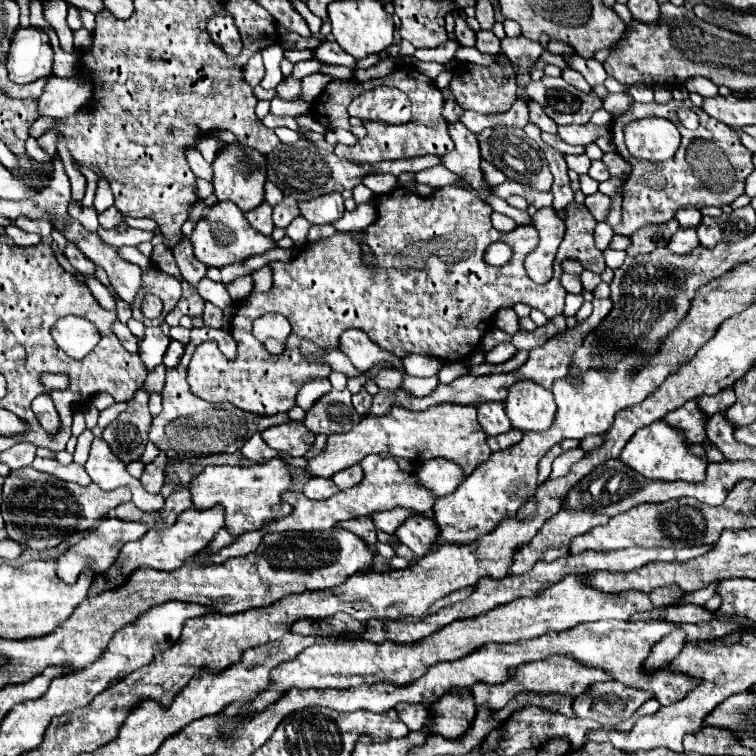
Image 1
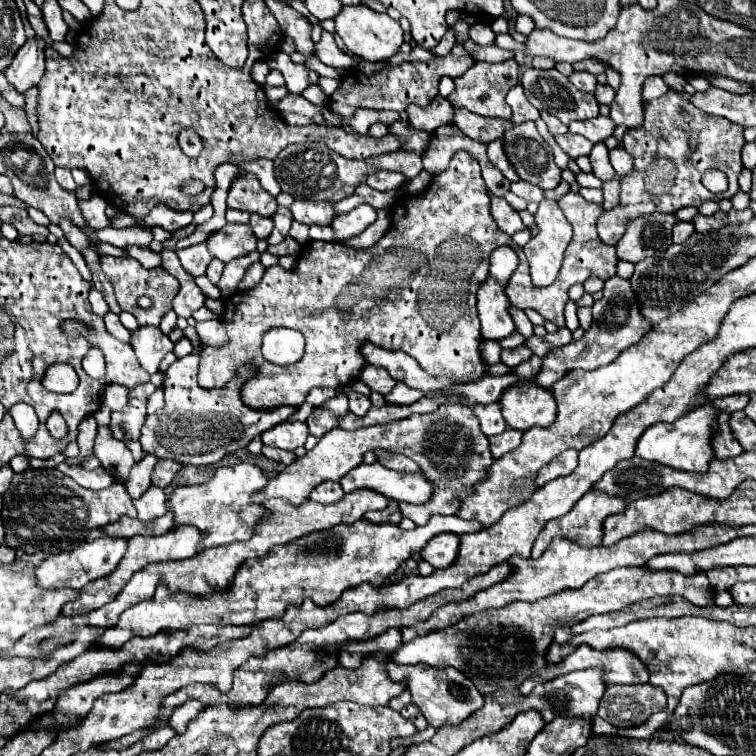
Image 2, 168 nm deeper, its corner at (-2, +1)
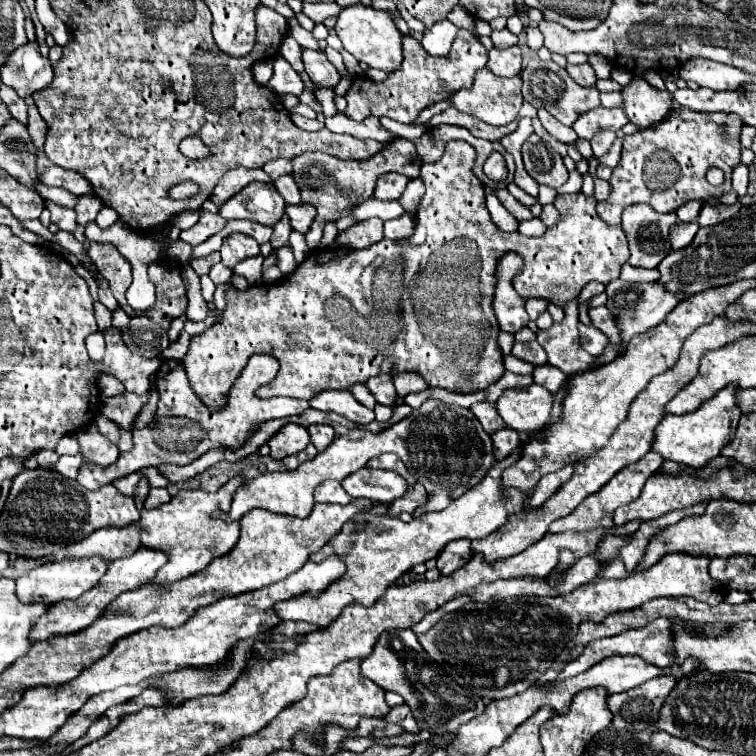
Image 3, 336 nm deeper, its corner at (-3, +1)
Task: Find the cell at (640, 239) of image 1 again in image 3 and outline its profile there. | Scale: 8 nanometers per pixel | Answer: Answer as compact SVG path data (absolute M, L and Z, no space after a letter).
M648 205L626 207L622 213L622 229L630 245L628 263L654 269L672 251L668 231L676 221L676 213L658 213Z

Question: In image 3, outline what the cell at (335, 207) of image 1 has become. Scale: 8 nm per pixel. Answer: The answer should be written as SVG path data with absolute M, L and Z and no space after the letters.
M300 203L300 205L288 205L286 207L286 215L290 217L292 229L296 229L300 233L306 233L310 223L316 217L316 211L308 203Z

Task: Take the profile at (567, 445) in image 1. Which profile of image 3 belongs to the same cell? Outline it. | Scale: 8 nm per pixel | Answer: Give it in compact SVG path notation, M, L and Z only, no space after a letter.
M566 465L566 467L562 467L560 471L542 477L542 479L538 481L538 485L536 485L534 495L530 497L530 507L540 507L540 503L544 503L546 499L550 499L550 495L554 495L554 491L556 491L562 483L566 483L570 477L572 477L572 465Z

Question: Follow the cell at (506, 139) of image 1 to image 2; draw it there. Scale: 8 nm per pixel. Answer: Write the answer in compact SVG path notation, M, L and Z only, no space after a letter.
M533 121L521 123L505 133L505 151L523 181L541 189L555 189L561 183L561 169L553 161L553 151L537 135Z

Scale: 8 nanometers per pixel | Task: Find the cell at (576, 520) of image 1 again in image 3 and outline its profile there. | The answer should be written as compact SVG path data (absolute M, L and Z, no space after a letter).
M646 453L638 463L632 463L632 465L628 465L628 467L624 467L622 471L618 471L600 491L596 491L596 493L592 493L588 499L584 499L570 515L566 515L566 517L562 517L562 519L558 519L558 521L554 521L552 525L550 525L550 533L558 533L558 531L592 531L592 529L612 529L614 527L614 523L612 523L612 515L614 515L614 511L618 509L618 507L622 507L622 505L628 505L628 503L632 503L638 495L640 495L640 491L642 491L642 487L644 487L644 483L646 483L646 479L650 477L650 475L654 475L654 471L656 471L656 467L660 467L660 463L662 463L662 459L660 459L660 455L656 455L656 453Z

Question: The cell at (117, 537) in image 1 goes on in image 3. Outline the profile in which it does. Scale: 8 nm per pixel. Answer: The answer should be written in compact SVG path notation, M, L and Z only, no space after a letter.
M96 557L90 559L62 559L62 561L50 561L44 563L30 573L22 575L16 579L16 595L22 601L48 601L48 603L58 603L62 599L78 599L82 593L92 589L106 573L108 561Z

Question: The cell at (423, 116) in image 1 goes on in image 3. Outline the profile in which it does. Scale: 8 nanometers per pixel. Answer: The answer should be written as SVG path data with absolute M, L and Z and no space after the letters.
M460 29L456 37L468 39L468 41L454 41L456 45L450 49L450 55L446 57L432 57L424 51L424 47L416 39L404 37L404 43L402 43L404 61L394 73L388 75L386 81L378 83L368 77L356 77L352 81L350 89L344 95L348 101L346 115L356 121L370 115L386 115L396 121L414 121L424 107L446 99L458 89L470 87L474 73L486 65L488 51L478 41L478 37L472 35L472 31L468 29Z

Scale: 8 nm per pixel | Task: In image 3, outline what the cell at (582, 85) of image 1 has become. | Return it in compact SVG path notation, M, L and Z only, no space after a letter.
M586 63L586 65L568 65L566 71L572 79L576 79L576 83L580 83L584 87L592 87L596 83L596 75L594 75L594 69L590 67L590 63Z

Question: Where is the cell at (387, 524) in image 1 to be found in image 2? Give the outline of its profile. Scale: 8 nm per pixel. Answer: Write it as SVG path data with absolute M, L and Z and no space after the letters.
M443 403L433 413L411 415L403 421L361 427L355 431L345 431L339 427L329 431L311 451L307 451L305 457L295 459L295 463L283 467L281 473L271 477L267 487L252 495L250 502L261 504L267 499L279 498L297 507L305 499L309 499L309 493L315 489L315 485L323 481L339 481L361 463L367 451L375 449L385 449L411 457L421 467L423 475L427 475L427 479L435 483L435 491L427 503L399 503L403 517L409 517L415 525L425 525L435 513L455 515L459 511L459 503L467 499L471 491L475 491L475 483L481 483L487 477L487 467L491 467L493 463L489 441L483 435L479 421L473 415L473 409L459 403Z

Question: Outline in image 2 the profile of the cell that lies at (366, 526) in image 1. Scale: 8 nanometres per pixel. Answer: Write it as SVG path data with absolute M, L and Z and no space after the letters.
M391 501L383 511L369 511L365 515L365 519L373 521L373 523L399 523L403 519L403 515L399 511L399 503Z

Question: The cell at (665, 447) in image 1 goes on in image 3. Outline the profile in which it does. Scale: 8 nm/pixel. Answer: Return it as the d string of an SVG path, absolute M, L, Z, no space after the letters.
M726 387L726 389L718 391L712 399L704 401L702 407L698 407L696 411L690 411L684 415L668 413L666 419L654 431L652 451L662 455L664 459L672 459L674 463L684 463L688 467L704 467L704 463L708 463L708 459L716 457L722 451L722 447L730 443L732 431L736 429L734 411L736 411L736 423L742 415L740 409L736 407L734 389L736 387Z

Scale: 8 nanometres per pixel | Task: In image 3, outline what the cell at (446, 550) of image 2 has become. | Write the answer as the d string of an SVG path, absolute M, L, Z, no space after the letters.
M456 539L444 547L444 551L436 557L436 567L442 575L452 575L456 569L466 565L472 557L470 539Z

